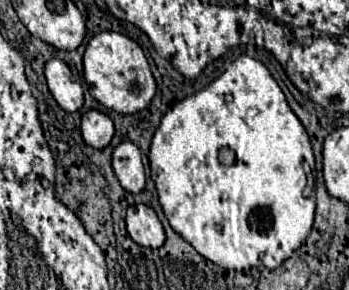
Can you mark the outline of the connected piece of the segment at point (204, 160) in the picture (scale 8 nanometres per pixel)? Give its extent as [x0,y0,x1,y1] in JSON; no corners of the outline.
[148,56,315,270]

